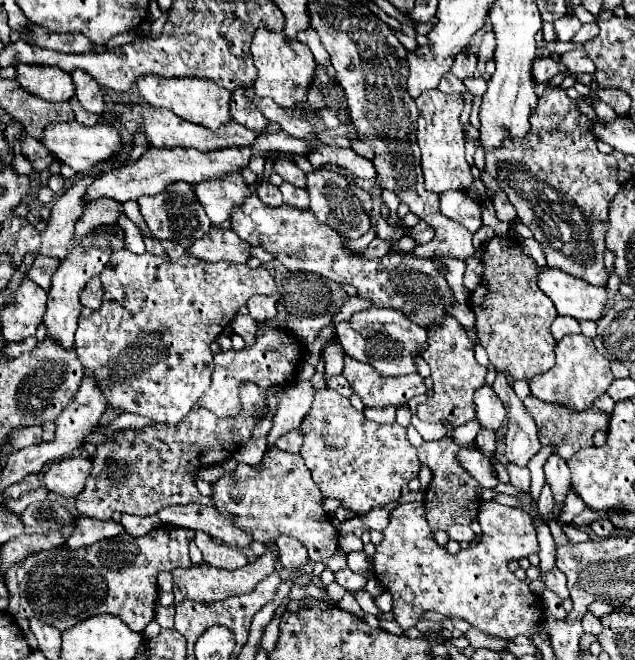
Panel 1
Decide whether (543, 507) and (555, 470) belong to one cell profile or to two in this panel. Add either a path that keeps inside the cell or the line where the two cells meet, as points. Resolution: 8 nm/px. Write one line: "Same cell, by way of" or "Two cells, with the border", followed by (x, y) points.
Two cells, with the border (545, 483), (548, 483), (549, 487), (552, 489), (555, 507)

